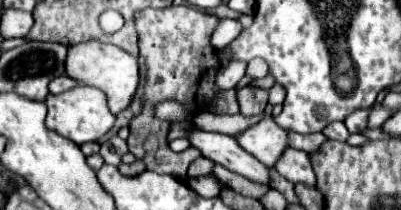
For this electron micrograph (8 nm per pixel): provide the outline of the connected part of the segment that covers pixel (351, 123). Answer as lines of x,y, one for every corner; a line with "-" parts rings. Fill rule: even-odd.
358,109
358,113
354,113
348,121
344,121
350,133
362,133
368,129
368,111

